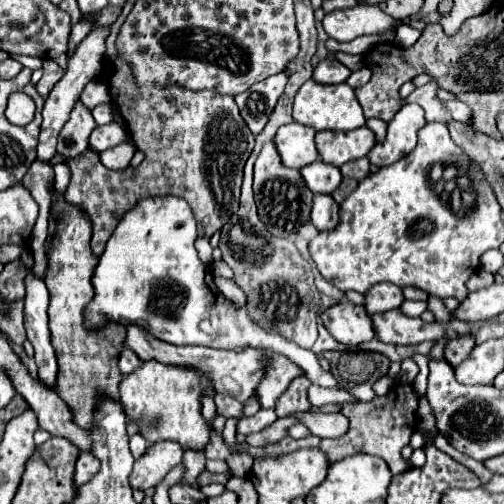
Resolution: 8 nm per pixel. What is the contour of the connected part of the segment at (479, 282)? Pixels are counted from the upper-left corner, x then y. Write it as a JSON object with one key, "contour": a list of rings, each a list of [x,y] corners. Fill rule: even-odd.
{"contour":[[[478,269],[478,271],[466,281],[466,287],[468,287],[468,291],[476,291],[476,289],[484,289],[486,285],[492,285],[492,281],[494,281],[492,273],[488,273],[488,271],[484,271],[484,269]]]}

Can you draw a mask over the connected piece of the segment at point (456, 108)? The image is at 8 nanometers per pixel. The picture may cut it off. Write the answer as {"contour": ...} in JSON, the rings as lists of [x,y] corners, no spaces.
{"contour":[[[448,101],[446,107],[452,111],[452,119],[462,121],[462,123],[470,123],[472,121],[472,109],[462,103],[462,101]]]}

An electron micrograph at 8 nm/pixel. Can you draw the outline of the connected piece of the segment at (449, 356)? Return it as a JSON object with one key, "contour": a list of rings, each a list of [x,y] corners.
{"contour":[[[472,335],[452,339],[444,347],[444,359],[450,363],[450,367],[458,367],[470,355],[472,347],[474,347],[474,337]]]}

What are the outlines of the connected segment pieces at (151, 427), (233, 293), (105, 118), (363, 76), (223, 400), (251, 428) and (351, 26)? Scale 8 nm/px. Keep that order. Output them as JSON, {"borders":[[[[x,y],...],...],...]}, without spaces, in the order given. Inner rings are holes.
{"borders":[[[[142,363],[138,371],[126,375],[120,383],[120,401],[128,423],[138,423],[138,433],[148,443],[176,441],[184,451],[204,451],[210,441],[210,427],[200,415],[200,397],[200,375],[192,375],[192,371],[176,371],[176,367],[160,367],[160,363]]],[[[214,277],[214,282],[224,297],[235,307],[242,307],[245,304],[245,293],[232,279]]],[[[102,103],[98,107],[92,109],[92,115],[94,115],[94,121],[96,125],[106,125],[112,121],[112,115],[110,115],[110,105],[108,103]]],[[[364,67],[364,69],[360,69],[360,71],[354,71],[354,73],[348,77],[348,81],[346,81],[346,83],[348,83],[350,87],[358,89],[358,87],[362,87],[362,85],[366,85],[366,83],[370,81],[370,75],[372,75],[372,73],[370,73],[370,69],[366,69],[366,67]]],[[[216,393],[214,401],[216,401],[216,407],[218,407],[218,415],[222,415],[222,417],[226,417],[226,419],[234,417],[234,419],[238,419],[238,421],[244,417],[244,403],[236,401],[234,397]]],[[[260,409],[256,415],[252,415],[252,417],[244,417],[244,419],[238,423],[238,433],[242,433],[242,435],[258,433],[258,431],[266,429],[268,425],[272,425],[276,419],[278,419],[278,417],[276,417],[274,409],[268,409],[268,411]]],[[[356,5],[352,9],[336,9],[324,17],[326,33],[336,41],[352,41],[360,35],[374,35],[392,29],[396,23],[390,15],[384,15],[378,5]]]]}

